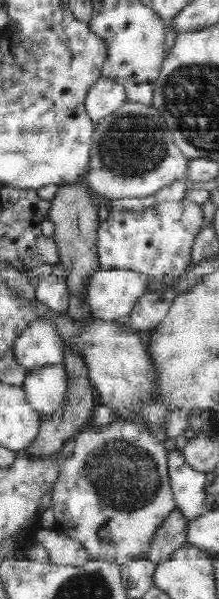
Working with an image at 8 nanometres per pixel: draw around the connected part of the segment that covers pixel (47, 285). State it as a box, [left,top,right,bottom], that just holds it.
[35,274,70,314]

